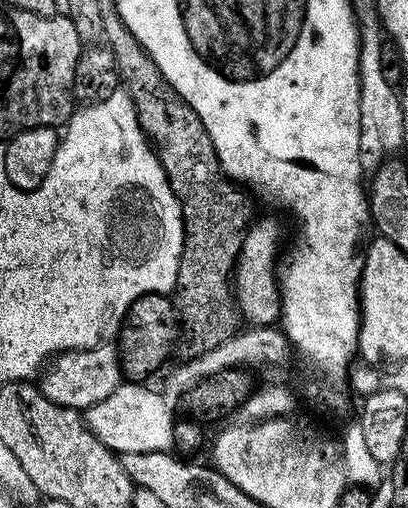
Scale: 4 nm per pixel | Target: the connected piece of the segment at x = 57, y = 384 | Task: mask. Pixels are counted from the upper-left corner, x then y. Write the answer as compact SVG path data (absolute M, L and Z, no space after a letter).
M103 341L98 346L83 351L63 351L49 360L41 375L40 390L44 398L61 407L71 407L79 413L104 401L104 397L116 393L116 389L124 382L117 346L109 341Z

